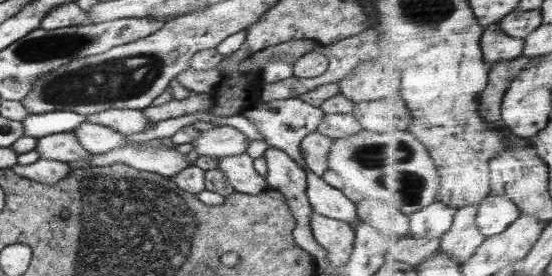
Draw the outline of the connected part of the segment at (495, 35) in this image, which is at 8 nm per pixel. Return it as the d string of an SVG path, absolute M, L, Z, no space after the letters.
M499 23L487 28L482 46L487 63L494 67L501 62L511 62L524 56L526 40L509 36L503 32L503 27Z

